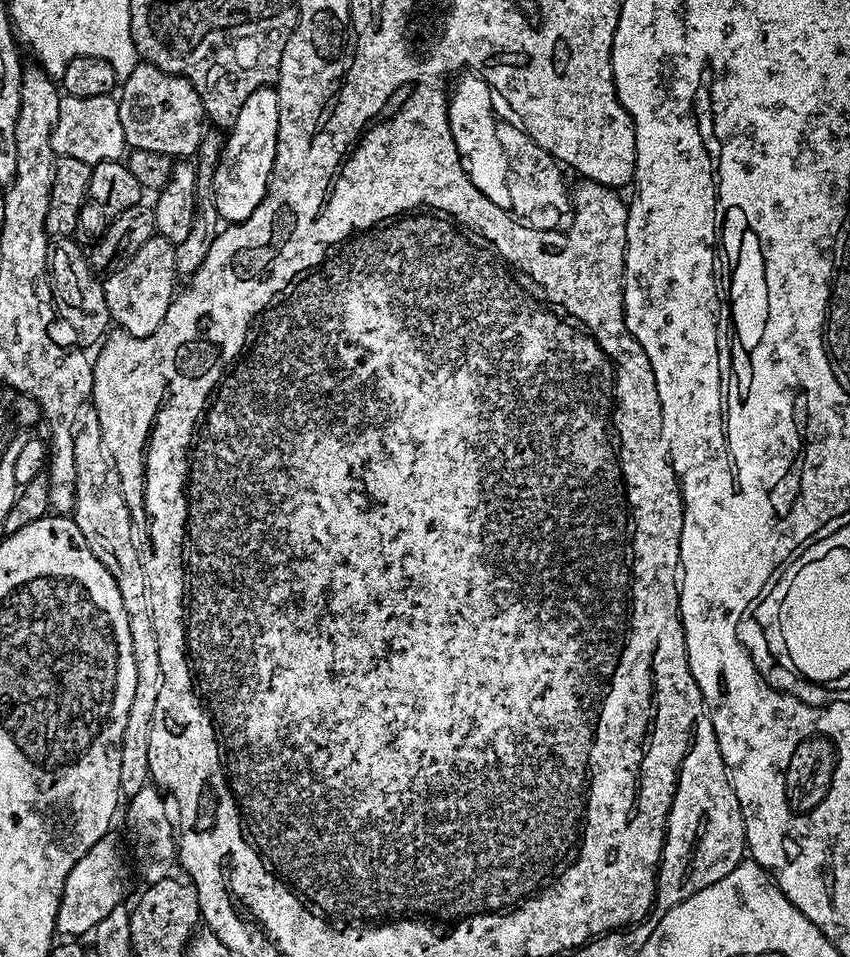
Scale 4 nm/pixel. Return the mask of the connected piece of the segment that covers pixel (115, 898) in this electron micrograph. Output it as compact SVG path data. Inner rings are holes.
M109 832L98 840L90 850L79 858L78 862L71 868L70 874L64 883L60 893L58 918L56 919L56 930L59 935L68 938L80 938L80 935L91 933L98 922L110 911L121 907L128 892L128 884L134 872L130 863L130 856L123 842Z

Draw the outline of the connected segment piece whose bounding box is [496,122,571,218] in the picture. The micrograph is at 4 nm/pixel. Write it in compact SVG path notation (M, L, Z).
M500 122L496 125L498 141L509 160L507 184L511 211L520 218L528 218L524 216L530 216L546 208L565 213L571 207L571 197L569 189L566 190L559 161L531 140L523 128L512 124Z

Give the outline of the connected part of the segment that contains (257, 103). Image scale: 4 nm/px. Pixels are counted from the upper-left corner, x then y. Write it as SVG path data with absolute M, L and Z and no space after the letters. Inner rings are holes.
M275 87L259 88L242 102L235 122L222 144L220 161L214 174L214 202L221 221L240 224L262 202L272 178L275 148L278 142L279 94Z

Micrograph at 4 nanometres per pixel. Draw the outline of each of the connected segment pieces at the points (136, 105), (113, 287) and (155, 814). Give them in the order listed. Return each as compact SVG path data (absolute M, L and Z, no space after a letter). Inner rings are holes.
M138 62L134 74L119 85L118 99L118 118L122 118L124 143L129 149L154 150L173 158L192 158L199 153L206 117L198 90L185 76L172 76L158 66Z
M159 234L150 238L119 268L107 273L103 281L108 315L113 325L119 326L131 336L149 336L162 326L166 310L170 310L177 291L176 246Z
M149 786L138 790L138 794L132 796L127 804L128 813L124 816L124 824L128 827L126 844L135 871L139 878L144 879L145 885L162 882L167 876L173 875L178 864L178 824L172 821L173 809L169 797L159 787Z

